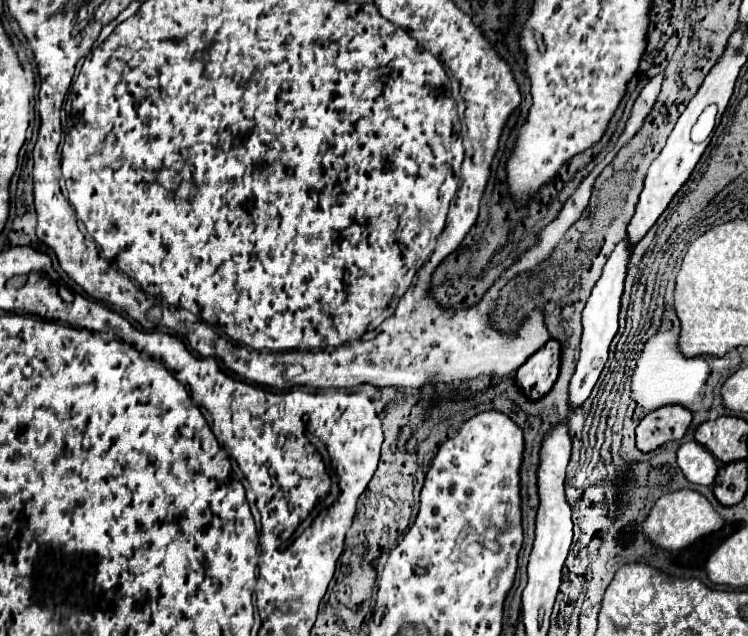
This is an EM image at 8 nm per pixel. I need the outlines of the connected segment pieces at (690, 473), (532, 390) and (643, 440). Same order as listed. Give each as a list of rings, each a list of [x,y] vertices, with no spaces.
[[[685,442],[679,446],[677,464],[691,484],[711,486],[717,476],[717,460],[695,442]]]
[[[551,340],[543,348],[539,348],[523,366],[519,366],[515,374],[515,386],[529,398],[543,398],[557,380],[561,364],[561,348],[559,342]]]
[[[663,406],[651,414],[647,414],[635,434],[637,448],[641,452],[651,452],[669,440],[679,440],[685,436],[691,424],[691,412],[683,406]]]

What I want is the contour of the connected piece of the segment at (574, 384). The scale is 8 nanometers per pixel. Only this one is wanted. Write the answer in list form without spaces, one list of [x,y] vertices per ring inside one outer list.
[[[627,240],[619,242],[617,248],[613,250],[613,254],[609,256],[605,268],[603,268],[603,274],[601,278],[597,280],[589,300],[587,300],[587,306],[583,310],[583,336],[581,336],[581,358],[577,362],[577,368],[575,368],[575,374],[571,376],[571,382],[569,382],[569,408],[575,410],[579,408],[587,396],[591,394],[605,362],[607,362],[607,354],[609,354],[609,344],[613,340],[613,336],[617,334],[617,328],[619,328],[619,300],[621,300],[621,294],[623,294],[623,282],[625,282],[625,274],[627,274],[627,264],[629,264],[629,258],[631,258],[631,250],[629,250],[629,244]]]

